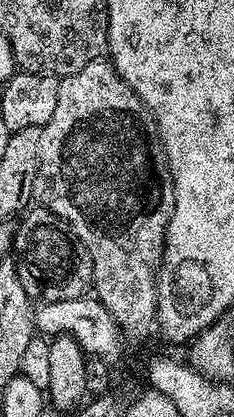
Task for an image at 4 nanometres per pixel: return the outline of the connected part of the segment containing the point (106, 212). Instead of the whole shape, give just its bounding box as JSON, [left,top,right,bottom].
[30,58,175,345]

